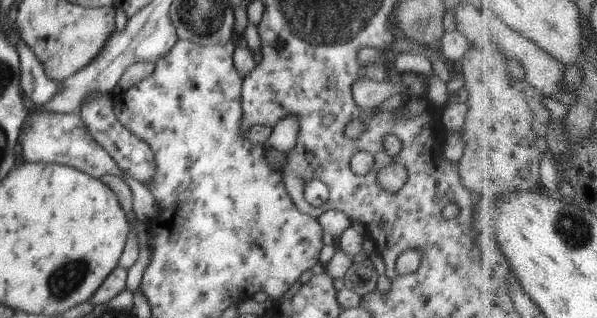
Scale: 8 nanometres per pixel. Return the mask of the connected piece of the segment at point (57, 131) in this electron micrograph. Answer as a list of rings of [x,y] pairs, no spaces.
[[[40,106],[30,109],[23,121],[18,139],[18,154],[21,160],[29,163],[57,163],[83,171],[91,177],[102,178],[105,175],[124,177],[114,159],[95,143],[79,113],[49,113]]]

